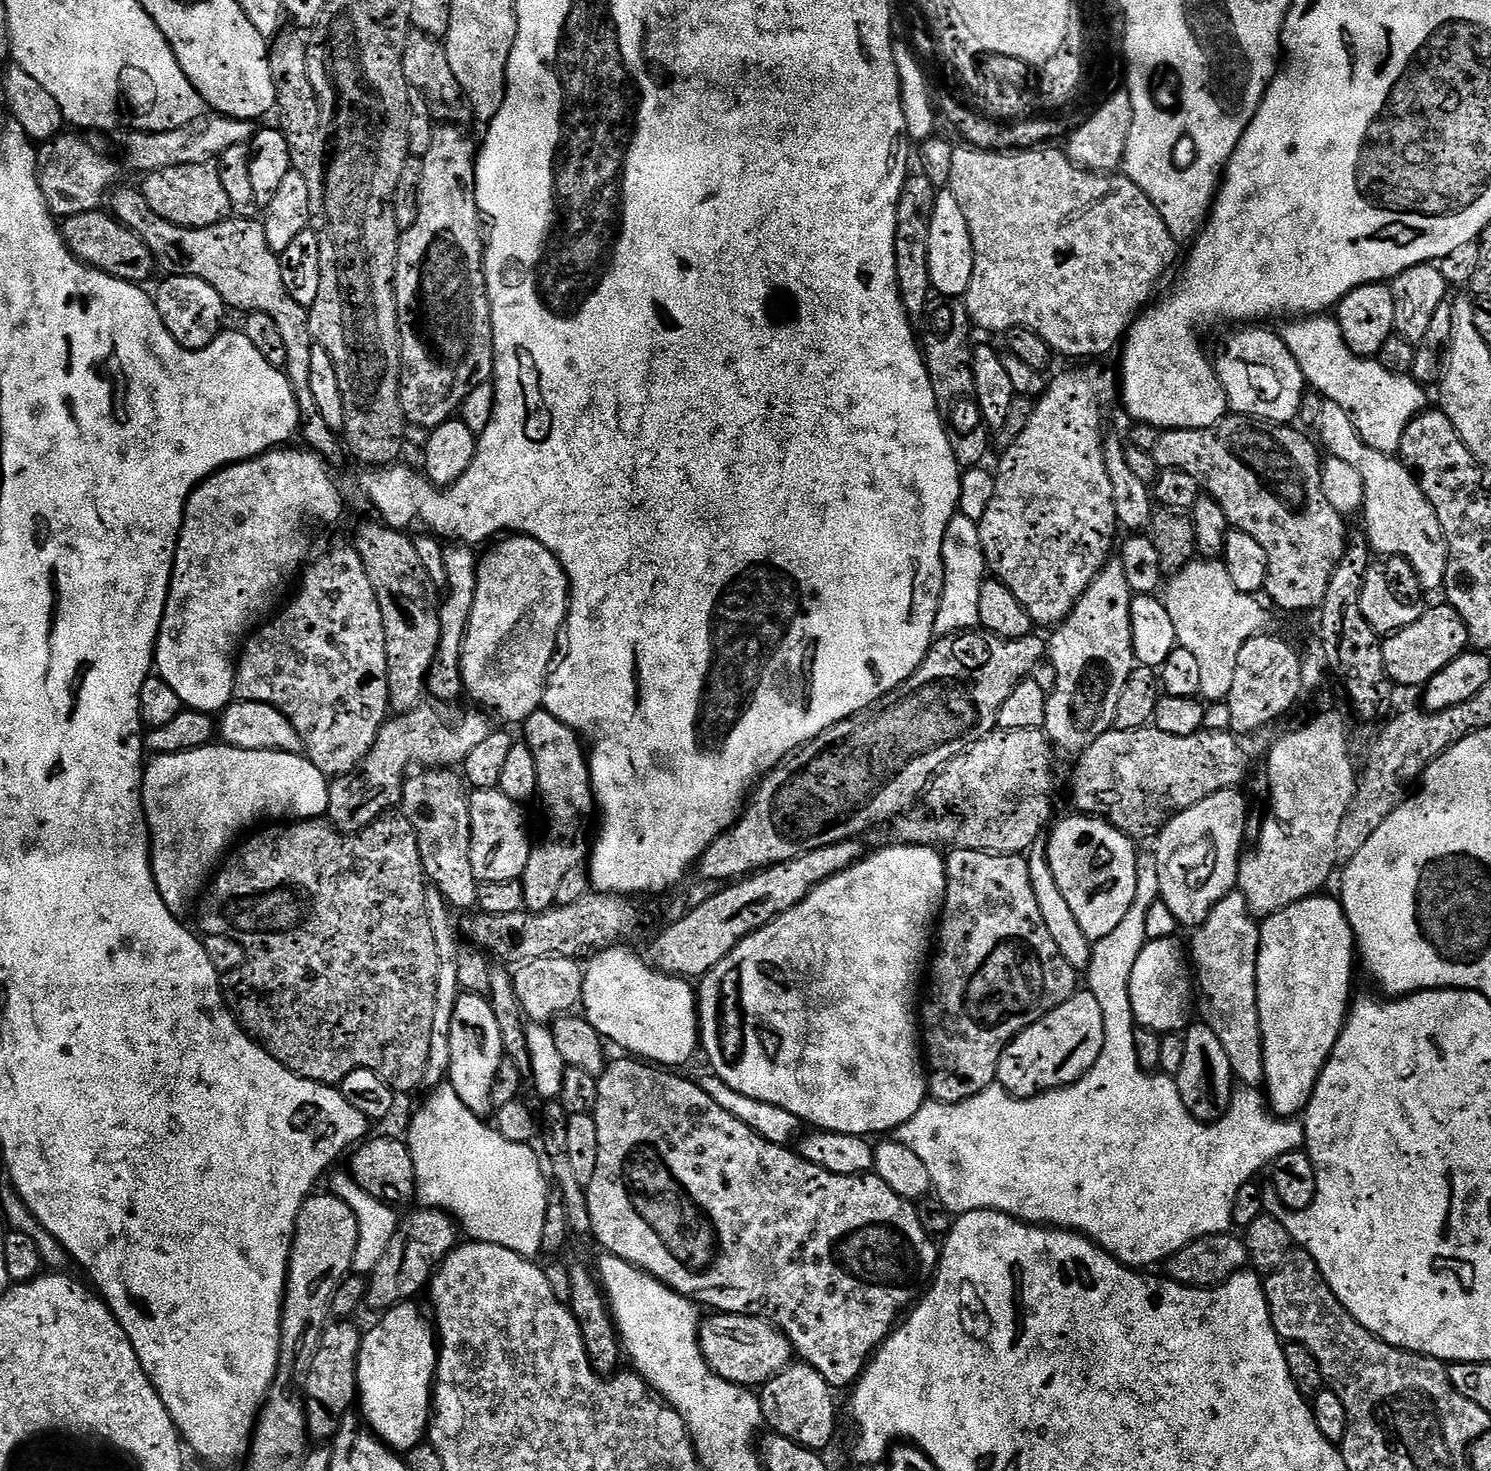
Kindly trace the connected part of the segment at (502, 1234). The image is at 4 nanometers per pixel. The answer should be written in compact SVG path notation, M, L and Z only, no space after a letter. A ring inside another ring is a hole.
M445 1082L443 1084L435 1085L435 1087L433 1087L431 1089L431 1091L429 1091L429 1092L432 1092L432 1093L430 1093L429 1096L425 1098L424 1105L422 1105L421 1108L417 1110L416 1117L414 1117L412 1120L412 1129L409 1130L408 1136L406 1135L406 1143L408 1145L408 1149L410 1150L410 1154L412 1155L412 1161L414 1162L414 1170L416 1171L416 1200L419 1201L419 1203L421 1205L423 1205L423 1207L439 1208L440 1211L447 1212L447 1213L451 1214L453 1217L455 1217L455 1219L458 1221L459 1227L462 1229L463 1235L464 1235L464 1232L466 1235L468 1235L465 1237L467 1237L467 1239L469 1241L479 1242L482 1244L494 1243L494 1244L497 1244L498 1246L506 1246L506 1250L514 1250L516 1253L518 1253L519 1256L527 1256L529 1258L536 1258L536 1255L538 1255L538 1254L541 1255L541 1252L542 1252L542 1226L546 1222L546 1206L548 1205L548 1197L550 1195L550 1184L549 1184L549 1188L548 1188L547 1182L544 1181L544 1172L542 1169L540 1169L541 1157L538 1155L538 1152L537 1152L538 1157L536 1157L536 1152L534 1150L535 1147L529 1146L527 1144L519 1144L518 1142L510 1142L507 1140L507 1138L502 1138L502 1134L500 1132L497 1132L495 1127L488 1125L488 1128L487 1128L487 1126L484 1125L487 1123L485 1123L485 1121L483 1119L481 1119L481 1117L475 1116L475 1114L473 1112L471 1112L470 1110L466 1110L466 1105L464 1105L462 1103L462 1098L458 1098L458 1094L454 1094L454 1086L452 1084ZM499 1204L501 1204L501 1206L504 1207L504 1217L502 1217L501 1220L498 1221L497 1224L494 1225L492 1229L488 1229L488 1223L490 1223L492 1220L492 1208L498 1207Z

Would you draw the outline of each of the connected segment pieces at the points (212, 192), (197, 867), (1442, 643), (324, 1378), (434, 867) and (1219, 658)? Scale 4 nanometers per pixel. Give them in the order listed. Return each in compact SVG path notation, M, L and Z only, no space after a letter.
M194 162L190 166L170 166L166 170L149 172L143 177L142 191L150 210L166 222L187 228L214 226L230 212L230 198L222 186L220 165L216 162Z
M213 742L204 748L178 754L152 756L144 769L142 791L144 820L148 823L152 845L152 873L158 894L162 894L162 902L166 902L176 917L183 917L183 912L197 903L222 857L229 851L228 843L239 832L246 831L259 820L295 822L323 817L328 810L329 783L329 777L324 776L318 766L295 752L242 750L233 748L231 744Z
M1440 602L1437 608L1429 607L1410 626L1398 629L1397 632L1385 635L1382 640L1382 658L1386 674L1393 685L1405 684L1408 688L1419 689L1428 683L1438 670L1442 670L1454 658L1458 658L1469 647L1466 622L1446 602Z
M336 1318L324 1325L324 1332L320 1336L320 1348L302 1377L308 1435L316 1442L331 1441L358 1400L356 1383L362 1328L352 1323L356 1322L348 1318Z
M446 768L420 770L417 776L409 775L405 779L398 811L410 826L414 826L427 883L437 888L453 909L472 910L478 902L478 881L474 866L470 866L472 827L469 793L464 792L464 788L466 784L459 771Z
M1193 559L1167 581L1162 601L1174 622L1179 647L1190 650L1198 662L1202 686L1200 696L1208 702L1227 701L1230 682L1234 682L1234 666L1238 650L1252 636L1265 631L1268 612L1255 595L1239 592L1230 582L1230 574L1219 559Z

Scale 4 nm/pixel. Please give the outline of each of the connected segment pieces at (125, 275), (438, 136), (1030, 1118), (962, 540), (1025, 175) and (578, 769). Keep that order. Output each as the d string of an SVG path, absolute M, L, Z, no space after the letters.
M97 210L67 217L63 221L62 231L66 246L78 260L114 278L128 280L131 284L143 285L144 280L150 279L152 272L157 271L156 259L150 254L150 246L146 246L146 242L142 242L142 238L138 238L134 230L118 222L115 216L107 211Z
M451 122L436 124L434 138L430 150L422 158L424 164L420 168L420 189L416 192L416 221L405 227L400 234L398 258L396 259L396 309L398 310L398 326L400 327L400 401L404 411L404 419L409 425L417 424L423 430L431 430L442 422L453 419L459 413L465 398L474 390L474 386L487 384L493 379L492 368L496 365L494 354L494 330L492 329L492 311L488 301L488 287L484 277L484 249L486 247L485 233L480 233L482 213L476 205L476 157L478 155L477 141L472 141L464 133L463 127Z
M1141 851L1136 858L1136 869L1138 870L1138 890L1134 894L1134 906L1130 906L1130 910L1126 910L1126 918L1122 918L1122 922L1118 922L1118 926L1114 930L1110 930L1110 934L1106 934L1106 938L1097 940L1092 945L1092 965L1086 973L1086 979L1088 979L1086 988L1087 991L1094 994L1094 998L1098 998L1098 1006L1102 1006L1102 1018L1106 1026L1102 1054L1098 1054L1098 1062L1094 1062L1092 1069L1077 1084L1072 1084L1069 1088L1054 1088L1042 1092L1038 1096L1021 1098L1012 1096L999 1086L993 1086L987 1088L982 1094L957 1104L941 1104L938 1100L929 1099L920 1107L918 1114L914 1114L914 1118L910 1118L910 1122L906 1122L899 1128L898 1139L900 1143L910 1146L910 1150L914 1150L914 1154L918 1154L918 1158L922 1158L926 1170L930 1170L936 1199L941 1200L954 1214L977 1212L989 1208L992 1212L1005 1212L1008 1216L1014 1216L1026 1224L1039 1224L1078 1232L1081 1236L1087 1236L1100 1248L1106 1249L1121 1264L1127 1264L1129 1268L1137 1270L1148 1270L1151 1264L1163 1265L1174 1253L1198 1238L1231 1233L1234 1228L1232 1222L1234 1200L1238 1195L1238 1190L1244 1184L1255 1181L1256 1175L1263 1168L1265 1171L1278 1158L1282 1158L1282 1154L1301 1151L1305 1147L1306 1141L1303 1123L1296 1118L1277 1116L1269 1108L1265 1093L1259 1087L1237 1087L1233 1091L1230 1106L1221 1120L1205 1122L1190 1114L1190 1110L1182 1102L1175 1079L1163 1074L1146 1072L1138 1062L1138 1054L1134 1054L1134 1034L1138 1025L1134 1010L1131 1009L1130 974L1134 969L1134 962L1137 961L1138 954L1142 953L1144 945L1148 942L1146 910L1150 910L1150 906L1154 906L1154 902L1160 899L1158 862L1155 851Z
M959 514L950 518L950 526L946 526L946 538L942 538L942 562L944 563L944 585L938 606L938 618L934 618L935 635L937 637L954 636L957 632L970 632L979 629L978 597L982 595L982 586L986 579L986 565L982 550L982 538L980 537L980 525L977 521Z
M960 146L956 148L954 162L950 166L950 189L962 206L972 239L972 257L974 270L970 274L970 286L962 299L968 307L968 316L977 329L984 332L1003 334L1011 328L1029 328L1034 330L1052 347L1057 357L1073 356L1080 360L1083 356L1104 356L1107 352L1117 351L1122 337L1132 327L1132 321L1148 307L1157 295L1156 283L1164 276L1164 271L1176 260L1178 241L1170 234L1166 222L1156 212L1154 202L1131 178L1123 174L1106 172L1089 172L1072 163L1067 151L1056 149L1056 146L1041 146L1031 150L1013 150L1010 152L981 152L979 148Z
M541 710L530 714L530 718L526 718L522 725L522 742L530 750L530 754L534 754L534 767L538 770L538 786L536 787L535 799L540 800L540 812L544 815L544 844L537 843L532 849L530 858L526 862L526 870L522 877L522 883L524 885L524 906L529 912L545 912L547 908L553 907L556 904L558 898L558 882L562 882L564 875L570 870L574 870L574 866L584 864L586 860L586 850L591 849L594 844L594 824L592 828L592 815L595 817L598 812L598 805L596 803L596 797L592 794L592 775L588 769L588 757L589 753L586 751L585 741L582 739L579 732L576 731L575 727L566 722L562 722L559 716L555 716L550 710Z

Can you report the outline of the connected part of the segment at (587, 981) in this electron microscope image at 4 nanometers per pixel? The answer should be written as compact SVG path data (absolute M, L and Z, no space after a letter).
M623 943L613 944L611 948L604 948L601 952L595 953L587 961L586 967L583 969L584 985L582 986L582 994L580 995L580 1004L582 1005L582 1015L585 1020L590 1022L590 1026L594 1026L594 1030L598 1030L598 1034L605 1041L617 1044L620 1048L625 1048L625 1053L635 1054L639 1059L645 1062L651 1062L656 1066L667 1066L669 1069L679 1069L679 1064L684 1064L696 1052L696 992L691 988L689 981L682 976L670 976L666 972L660 971L659 968L653 966L647 959L644 960L632 948L624 948Z

